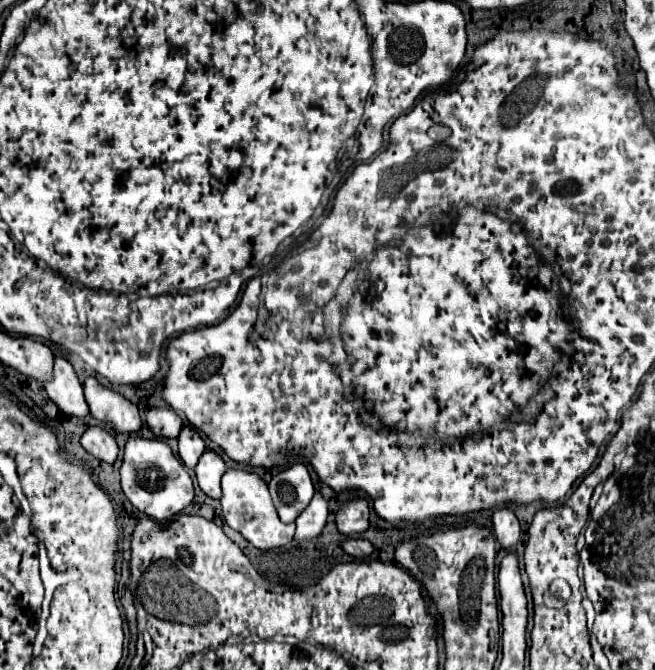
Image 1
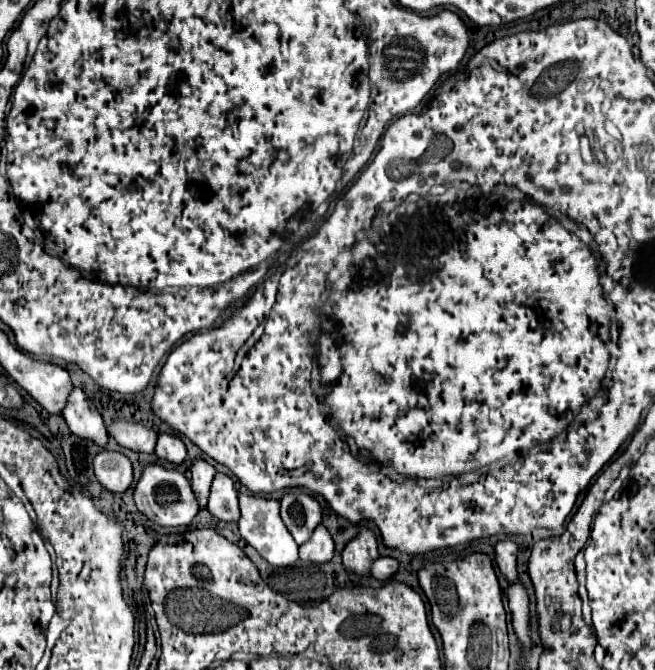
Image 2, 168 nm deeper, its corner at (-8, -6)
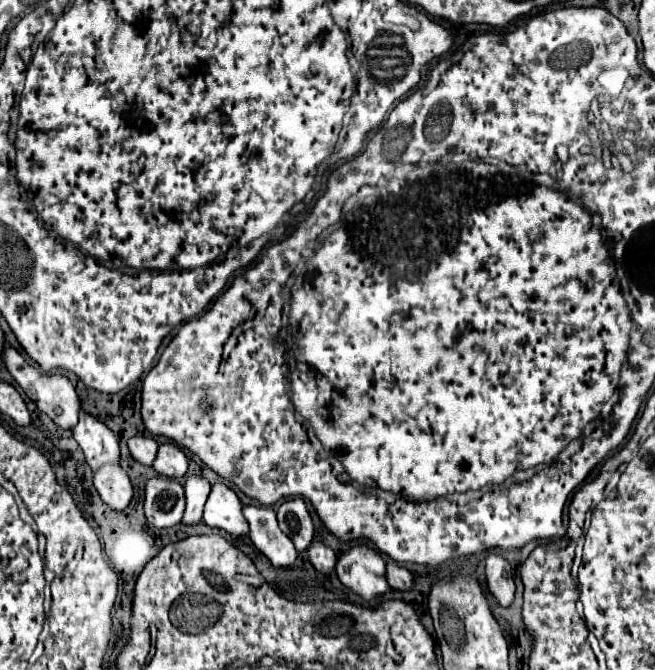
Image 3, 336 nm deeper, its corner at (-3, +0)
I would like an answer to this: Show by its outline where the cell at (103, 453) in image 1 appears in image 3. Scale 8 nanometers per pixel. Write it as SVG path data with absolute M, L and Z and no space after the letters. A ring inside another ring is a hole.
M119 465L101 467L95 473L93 483L95 483L103 503L107 503L113 511L125 511L127 505L133 499L131 481L129 481L127 473Z

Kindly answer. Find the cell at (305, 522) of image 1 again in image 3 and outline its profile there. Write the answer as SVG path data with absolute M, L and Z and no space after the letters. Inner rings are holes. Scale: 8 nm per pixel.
M317 541L317 543L311 543L311 547L309 547L309 561L313 563L313 567L319 573L331 575L335 569L335 563L337 563L337 555L327 545Z

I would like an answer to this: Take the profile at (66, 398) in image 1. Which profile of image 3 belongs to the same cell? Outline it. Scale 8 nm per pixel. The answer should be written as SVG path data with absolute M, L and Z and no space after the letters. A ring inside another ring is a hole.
M81 413L79 425L73 429L73 437L85 453L87 465L97 471L103 465L119 465L119 441L113 431L95 417Z

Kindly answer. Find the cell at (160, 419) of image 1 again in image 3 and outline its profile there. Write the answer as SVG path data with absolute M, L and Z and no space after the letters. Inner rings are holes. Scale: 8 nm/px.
M163 443L159 447L157 459L153 463L153 469L159 475L165 475L169 479L181 479L189 469L189 459L185 457L185 453L177 445Z

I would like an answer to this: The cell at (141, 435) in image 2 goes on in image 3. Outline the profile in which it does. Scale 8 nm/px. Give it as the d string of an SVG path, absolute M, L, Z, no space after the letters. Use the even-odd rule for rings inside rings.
M131 437L129 439L129 451L131 451L131 457L145 465L145 467L151 467L153 465L153 459L157 455L157 441L153 437Z

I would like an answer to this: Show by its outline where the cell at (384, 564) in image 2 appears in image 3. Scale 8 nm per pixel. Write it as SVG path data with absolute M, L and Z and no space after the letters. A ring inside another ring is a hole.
M399 563L387 565L387 581L397 591L413 591L413 575Z

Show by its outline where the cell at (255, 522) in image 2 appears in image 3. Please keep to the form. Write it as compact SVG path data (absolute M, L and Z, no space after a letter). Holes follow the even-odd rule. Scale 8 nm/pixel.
M247 505L243 509L249 521L249 537L253 545L275 565L275 567L289 567L297 559L295 547L291 547L291 539L283 535L277 525L275 511L269 507L255 507Z

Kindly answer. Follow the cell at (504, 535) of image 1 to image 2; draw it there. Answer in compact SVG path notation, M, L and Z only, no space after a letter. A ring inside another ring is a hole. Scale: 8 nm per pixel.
M502 539L496 543L496 563L508 581L516 581L516 555L518 545L512 539Z

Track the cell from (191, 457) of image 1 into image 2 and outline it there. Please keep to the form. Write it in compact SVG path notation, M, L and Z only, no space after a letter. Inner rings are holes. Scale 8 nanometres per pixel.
M196 457L192 461L190 471L192 471L192 487L194 487L196 495L200 497L200 507L206 507L208 489L210 489L210 483L212 483L212 477L214 477L216 471L214 471L214 467L208 461L204 461L200 457Z

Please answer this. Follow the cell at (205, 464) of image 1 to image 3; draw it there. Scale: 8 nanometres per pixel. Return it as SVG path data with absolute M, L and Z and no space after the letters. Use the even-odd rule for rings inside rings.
M215 483L205 505L203 521L211 529L219 529L235 539L241 539L249 535L249 523L243 517L241 509L243 503L235 495L235 491L223 483Z

